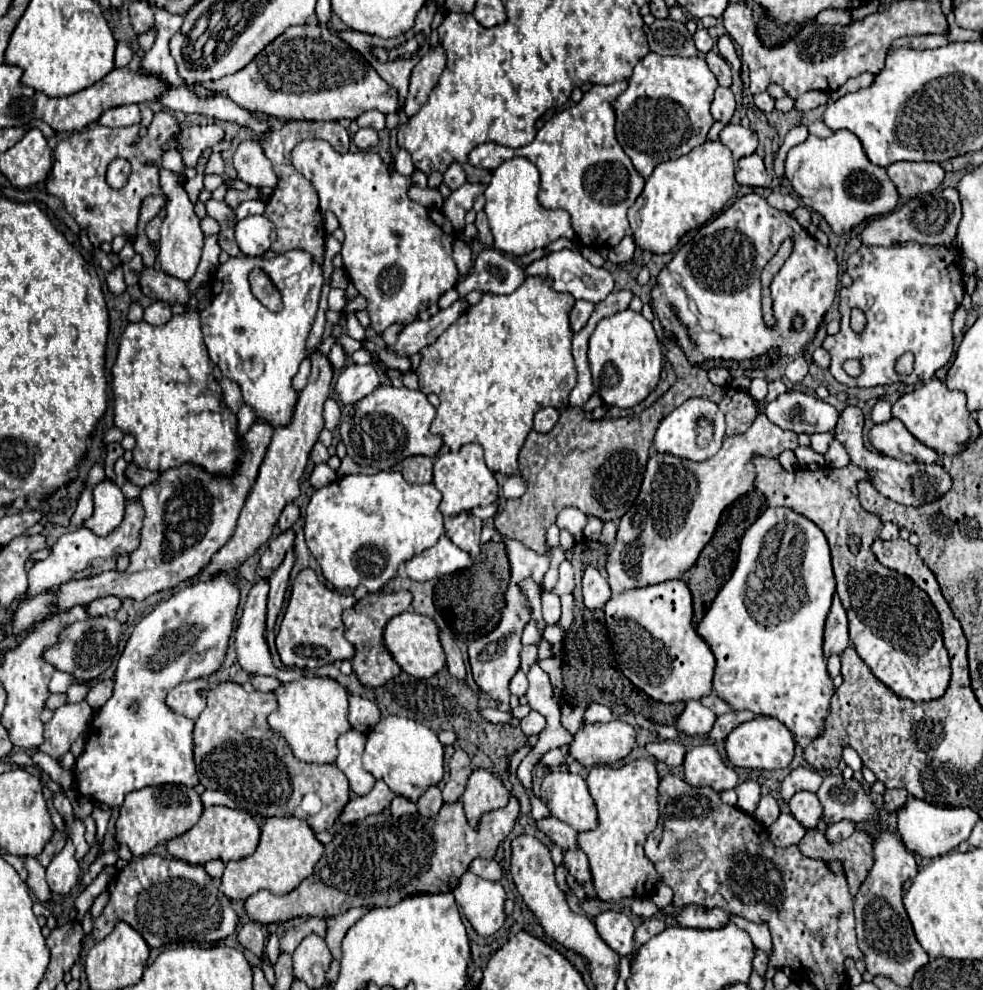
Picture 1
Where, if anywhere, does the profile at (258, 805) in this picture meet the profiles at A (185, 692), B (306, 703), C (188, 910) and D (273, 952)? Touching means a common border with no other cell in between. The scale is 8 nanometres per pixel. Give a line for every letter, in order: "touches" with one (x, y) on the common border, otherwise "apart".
A: touches (205, 703)
B: touches (286, 740)
C: apart
D: apart

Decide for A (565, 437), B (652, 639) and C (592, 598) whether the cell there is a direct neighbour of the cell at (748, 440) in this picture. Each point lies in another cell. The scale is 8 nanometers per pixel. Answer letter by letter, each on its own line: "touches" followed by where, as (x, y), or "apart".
A: touches (639, 490)
B: touches (647, 586)
C: touches (609, 585)

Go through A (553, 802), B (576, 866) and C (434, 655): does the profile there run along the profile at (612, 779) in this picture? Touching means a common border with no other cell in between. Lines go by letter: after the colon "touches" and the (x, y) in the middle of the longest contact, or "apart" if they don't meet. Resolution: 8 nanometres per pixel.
A: touches (595, 807)
B: touches (588, 861)
C: apart

